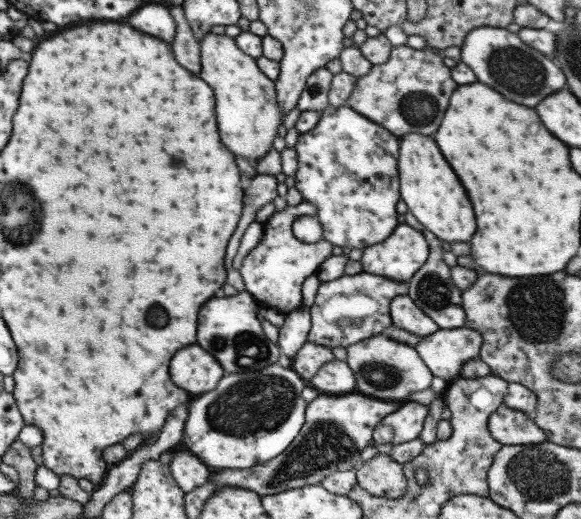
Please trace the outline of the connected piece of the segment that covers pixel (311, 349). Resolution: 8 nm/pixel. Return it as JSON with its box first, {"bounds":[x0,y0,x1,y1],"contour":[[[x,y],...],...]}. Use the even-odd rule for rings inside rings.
{"bounds":[291,342,335,383],"contour":[[[307,342],[294,357],[291,369],[308,383],[324,364],[335,360],[332,349],[314,342]]]}

